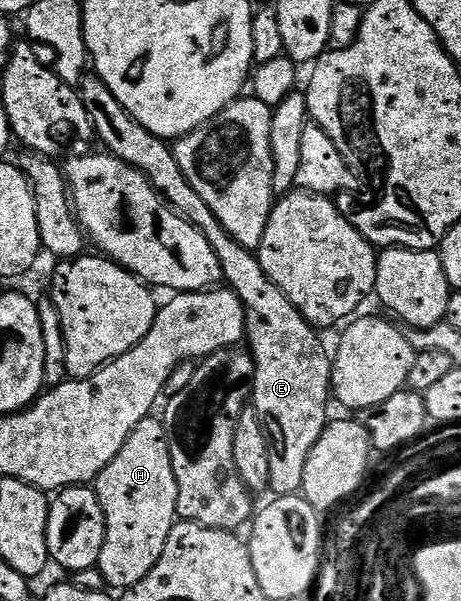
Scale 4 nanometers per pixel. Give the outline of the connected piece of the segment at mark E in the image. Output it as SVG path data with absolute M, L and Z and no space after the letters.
M90 72L82 79L80 83L80 93L82 103L88 112L91 124L94 125L94 132L97 141L102 141L105 153L114 158L124 160L132 168L136 168L152 184L152 188L158 195L164 199L172 209L188 224L192 224L206 238L207 244L216 252L216 260L220 260L222 277L225 285L233 290L236 297L242 301L242 307L246 313L246 333L248 335L248 352L254 357L254 381L252 383L252 409L260 416L260 424L264 428L264 436L268 440L268 461L270 467L270 490L275 495L296 494L301 491L302 481L304 480L304 464L308 464L308 456L312 456L312 448L316 448L316 440L325 432L328 421L326 418L325 406L332 398L332 387L330 384L330 368L332 365L331 355L324 352L324 347L319 338L319 331L311 326L308 320L264 276L264 268L260 268L260 260L255 251L244 248L212 216L212 208L200 200L196 188L188 184L184 172L180 172L180 164L176 164L176 156L172 149L171 143L164 138L158 138L148 128L144 128L133 118L108 92L106 85L100 81L98 75Z

